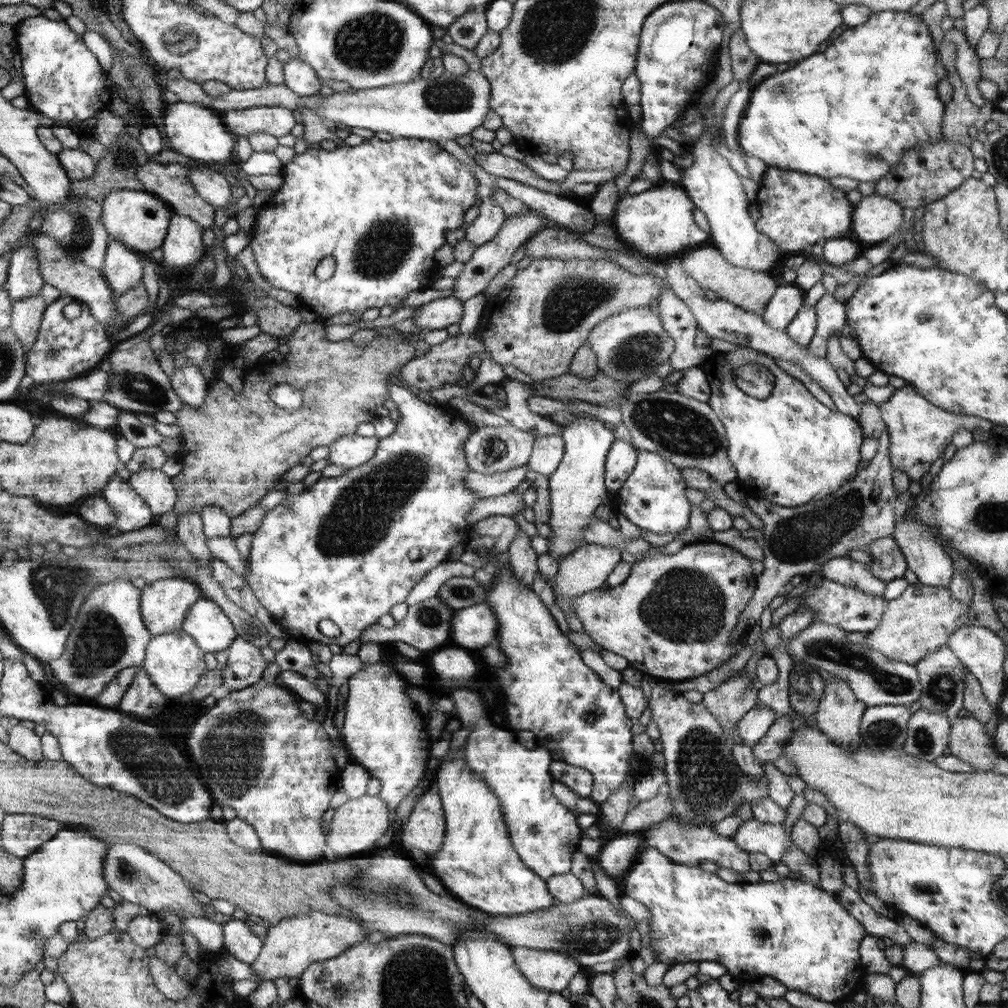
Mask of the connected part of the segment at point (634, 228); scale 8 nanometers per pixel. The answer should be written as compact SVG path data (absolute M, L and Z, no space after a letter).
M663 180L660 186L620 199L613 214L612 228L622 242L636 247L652 260L659 262L669 256L682 257L684 251L704 244L709 237L696 225L692 217L694 207L678 181Z

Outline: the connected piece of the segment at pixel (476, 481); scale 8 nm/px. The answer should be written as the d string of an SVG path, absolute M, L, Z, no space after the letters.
M527 465L520 468L514 468L507 472L486 475L468 470L464 475L465 485L468 485L481 498L490 498L502 496L509 492L514 493L519 484L526 480L526 473L529 467Z

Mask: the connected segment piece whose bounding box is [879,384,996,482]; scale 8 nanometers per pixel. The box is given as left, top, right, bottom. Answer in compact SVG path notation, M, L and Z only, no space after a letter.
M900 384L898 388L890 401L884 402L879 408L885 429L890 435L888 444L890 463L894 469L905 472L911 481L920 482L927 472L930 473L932 464L943 457L944 448L950 445L954 432L958 432L961 428L971 432L976 428L983 428L992 432L992 428L996 427L994 423L984 418L944 411L932 405L907 384Z

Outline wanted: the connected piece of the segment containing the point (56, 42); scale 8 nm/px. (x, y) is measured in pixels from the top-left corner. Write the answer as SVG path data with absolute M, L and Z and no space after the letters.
M43 14L26 16L16 27L16 44L23 60L24 95L36 111L59 120L62 125L94 118L112 98L106 74L82 37L72 32L64 20L56 21Z

